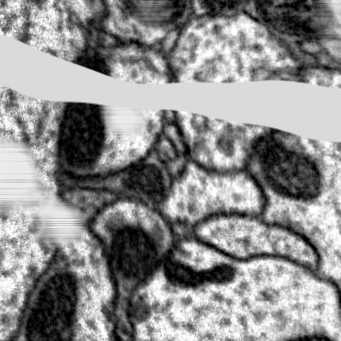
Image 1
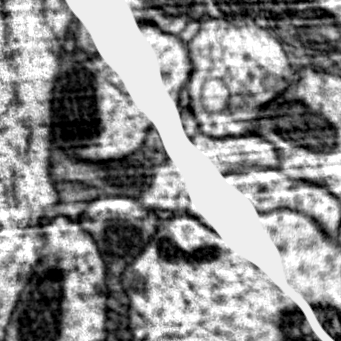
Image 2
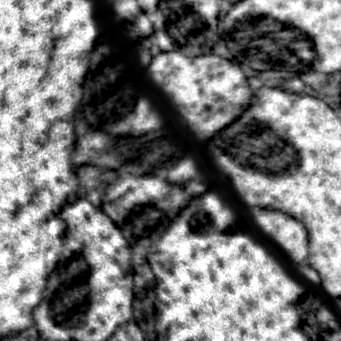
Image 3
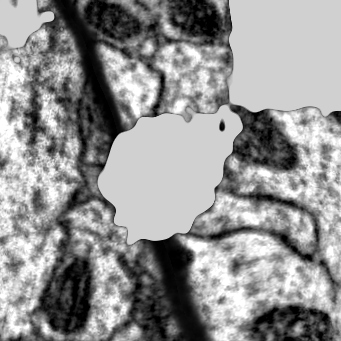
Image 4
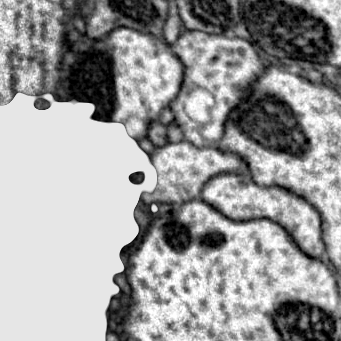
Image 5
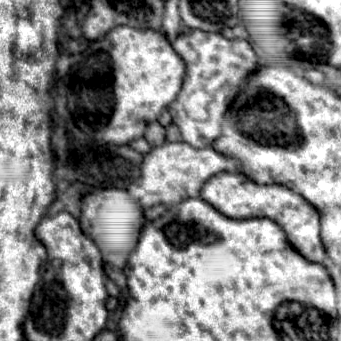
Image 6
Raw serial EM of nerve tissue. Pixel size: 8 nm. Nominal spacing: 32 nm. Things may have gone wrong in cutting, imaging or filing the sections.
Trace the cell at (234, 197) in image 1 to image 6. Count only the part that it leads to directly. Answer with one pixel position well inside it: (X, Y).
(170, 174)

